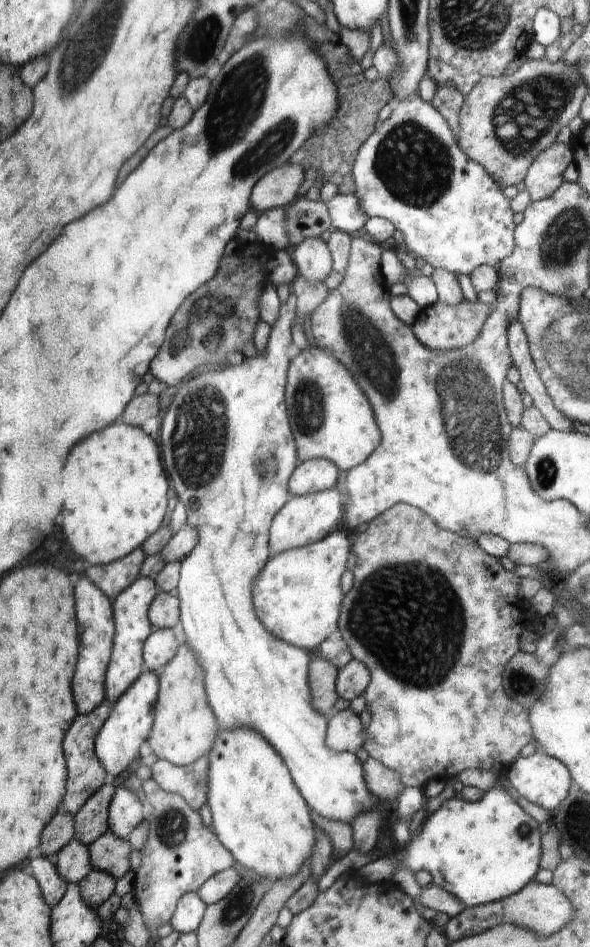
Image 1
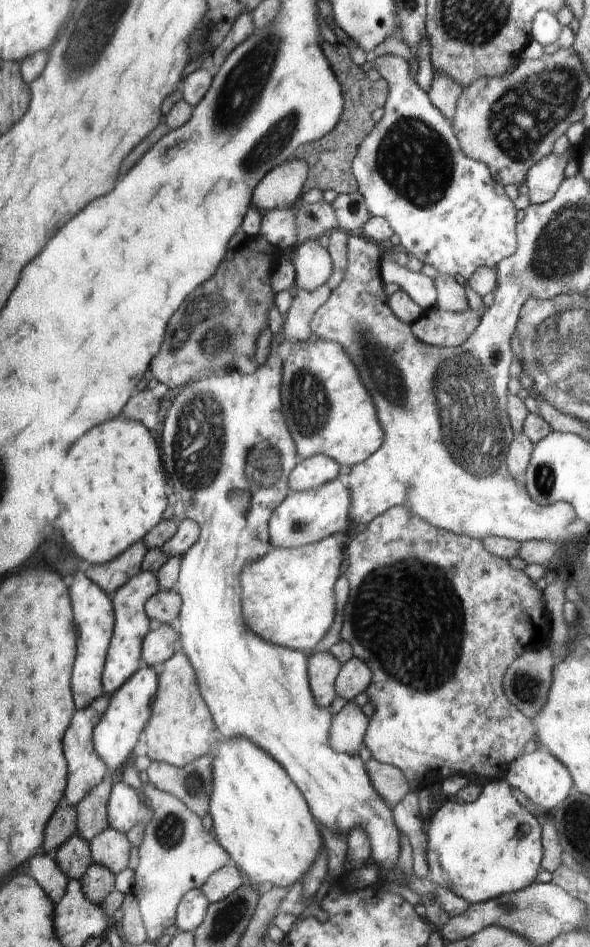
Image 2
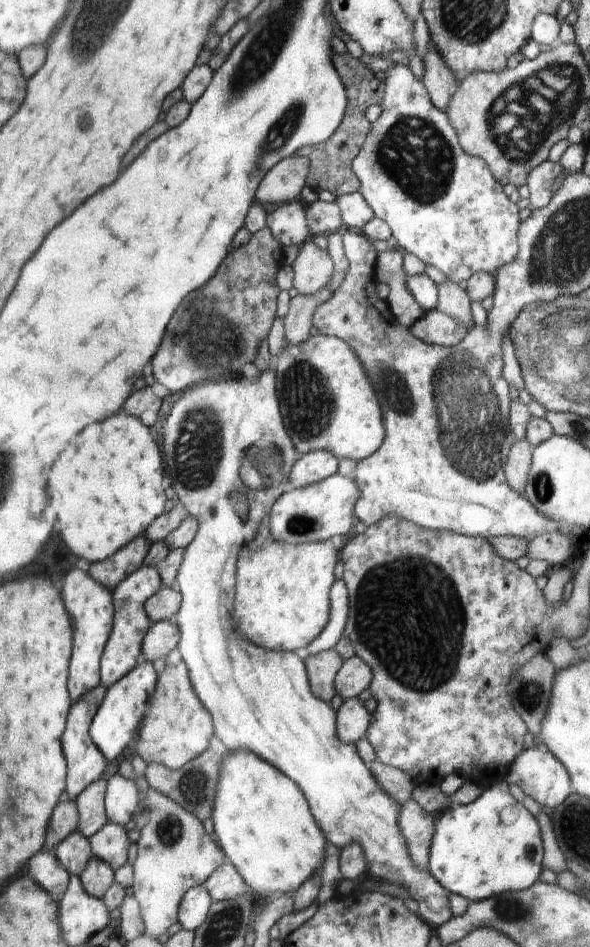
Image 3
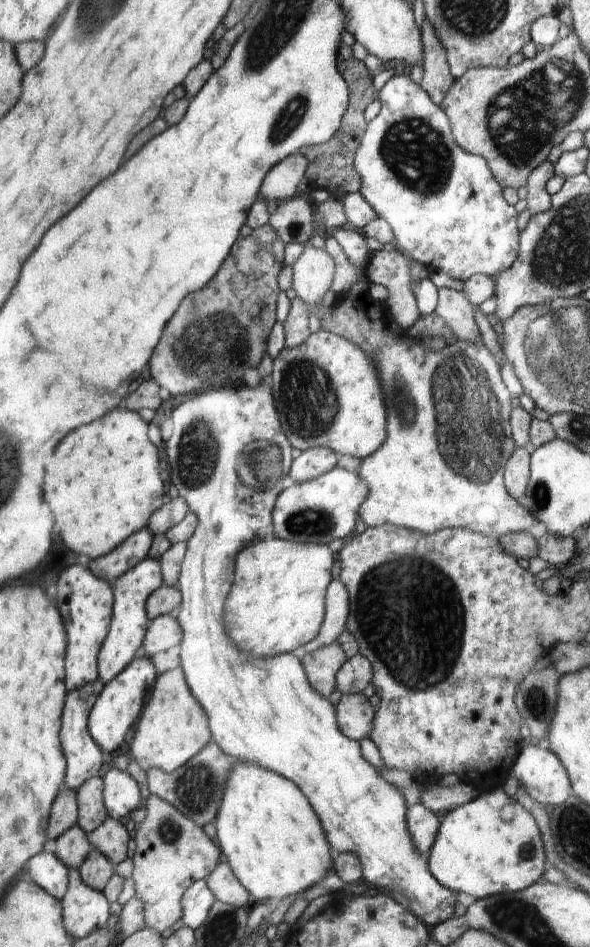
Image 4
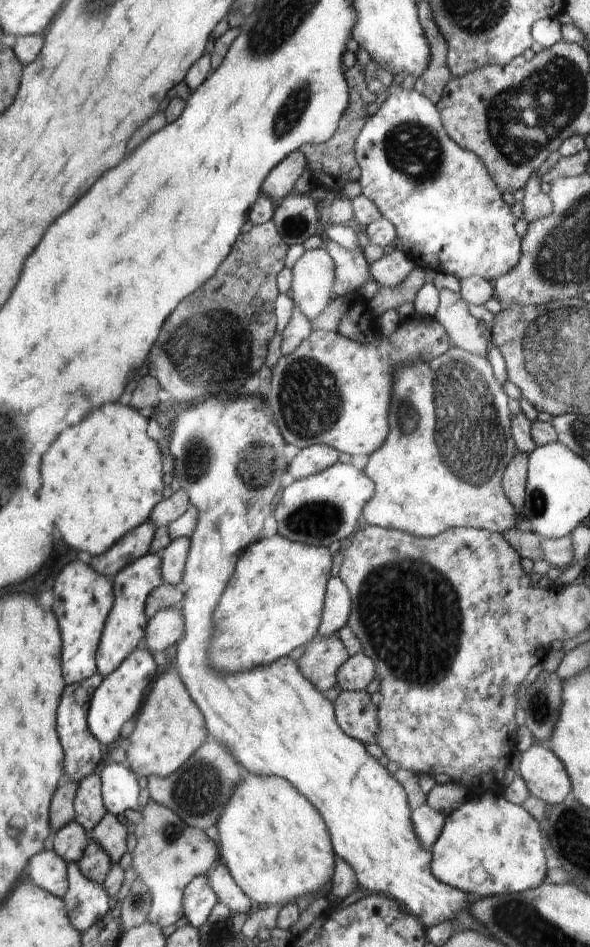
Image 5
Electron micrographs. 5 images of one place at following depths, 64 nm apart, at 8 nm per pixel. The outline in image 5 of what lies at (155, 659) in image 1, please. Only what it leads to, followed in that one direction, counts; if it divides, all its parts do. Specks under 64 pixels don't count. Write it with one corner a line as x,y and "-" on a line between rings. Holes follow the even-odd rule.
180,606
162,609
148,617
150,630
146,630
145,646
150,651
162,652
177,643
184,634
185,626

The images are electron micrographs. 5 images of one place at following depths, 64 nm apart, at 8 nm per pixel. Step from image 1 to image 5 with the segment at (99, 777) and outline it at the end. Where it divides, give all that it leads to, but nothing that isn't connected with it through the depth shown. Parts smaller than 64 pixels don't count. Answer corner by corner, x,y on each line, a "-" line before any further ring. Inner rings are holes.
97,672
85,681
66,688
66,694
62,696
62,706
58,706
58,734
62,734
62,746
66,746
66,777
75,783
94,773
96,766
104,758
100,743
94,738
88,723
93,694
103,680
103,676

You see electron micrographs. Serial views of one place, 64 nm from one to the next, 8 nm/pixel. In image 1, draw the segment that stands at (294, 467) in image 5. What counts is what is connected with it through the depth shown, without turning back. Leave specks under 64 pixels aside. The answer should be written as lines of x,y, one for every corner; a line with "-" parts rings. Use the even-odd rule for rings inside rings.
317,458
297,465
290,475
288,488
291,496
304,497
333,489
341,480
340,471
333,462

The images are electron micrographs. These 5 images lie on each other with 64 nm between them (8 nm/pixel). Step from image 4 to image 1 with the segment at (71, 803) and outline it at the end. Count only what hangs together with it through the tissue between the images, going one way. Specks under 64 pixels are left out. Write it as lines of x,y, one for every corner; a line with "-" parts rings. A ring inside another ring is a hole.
58,811
56,817
50,820
46,826
45,832
42,833
41,844
39,845
39,853
44,856
52,856
58,854
72,839
74,839
74,816
70,813

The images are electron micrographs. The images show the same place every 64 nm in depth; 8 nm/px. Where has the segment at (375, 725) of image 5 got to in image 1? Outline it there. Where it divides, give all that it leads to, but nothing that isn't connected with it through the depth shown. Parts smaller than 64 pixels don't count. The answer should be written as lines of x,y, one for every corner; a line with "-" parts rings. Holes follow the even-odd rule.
350,708
333,711
329,716
326,742
331,749
356,754
363,747
364,739
364,726

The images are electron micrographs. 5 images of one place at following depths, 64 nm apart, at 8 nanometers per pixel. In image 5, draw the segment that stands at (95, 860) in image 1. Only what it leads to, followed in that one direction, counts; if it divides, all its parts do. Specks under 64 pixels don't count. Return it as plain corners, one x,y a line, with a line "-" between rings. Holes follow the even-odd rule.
107,812
100,824
89,832
91,839
100,843
110,854
113,864
118,863
128,850
126,847
126,838
130,833
128,826
129,823
124,819

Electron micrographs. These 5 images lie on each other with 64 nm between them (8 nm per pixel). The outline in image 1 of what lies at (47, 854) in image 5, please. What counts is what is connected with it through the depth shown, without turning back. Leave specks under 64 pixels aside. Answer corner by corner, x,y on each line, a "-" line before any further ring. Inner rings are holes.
40,853
35,855
29,865
33,877
40,883
45,901
50,908
54,908
64,896
67,882
58,874
55,864

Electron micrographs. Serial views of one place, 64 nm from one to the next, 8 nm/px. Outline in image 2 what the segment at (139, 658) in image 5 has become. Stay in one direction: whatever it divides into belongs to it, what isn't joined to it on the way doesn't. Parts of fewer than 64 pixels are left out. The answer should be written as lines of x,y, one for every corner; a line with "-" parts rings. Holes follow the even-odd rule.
148,665
137,670
120,689
109,699
109,708
102,715
96,729
93,730
93,745
102,760
106,762
109,772
123,766
132,754
140,732
150,720
150,706
158,690
158,675

